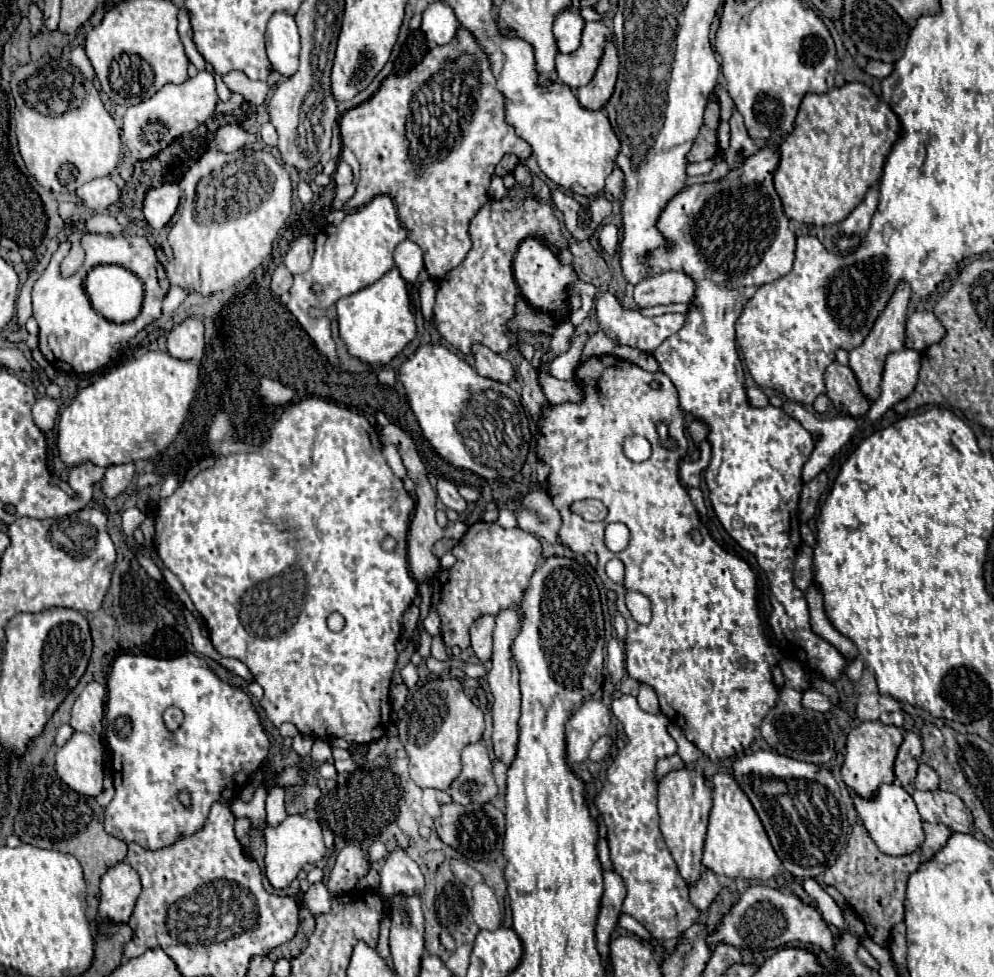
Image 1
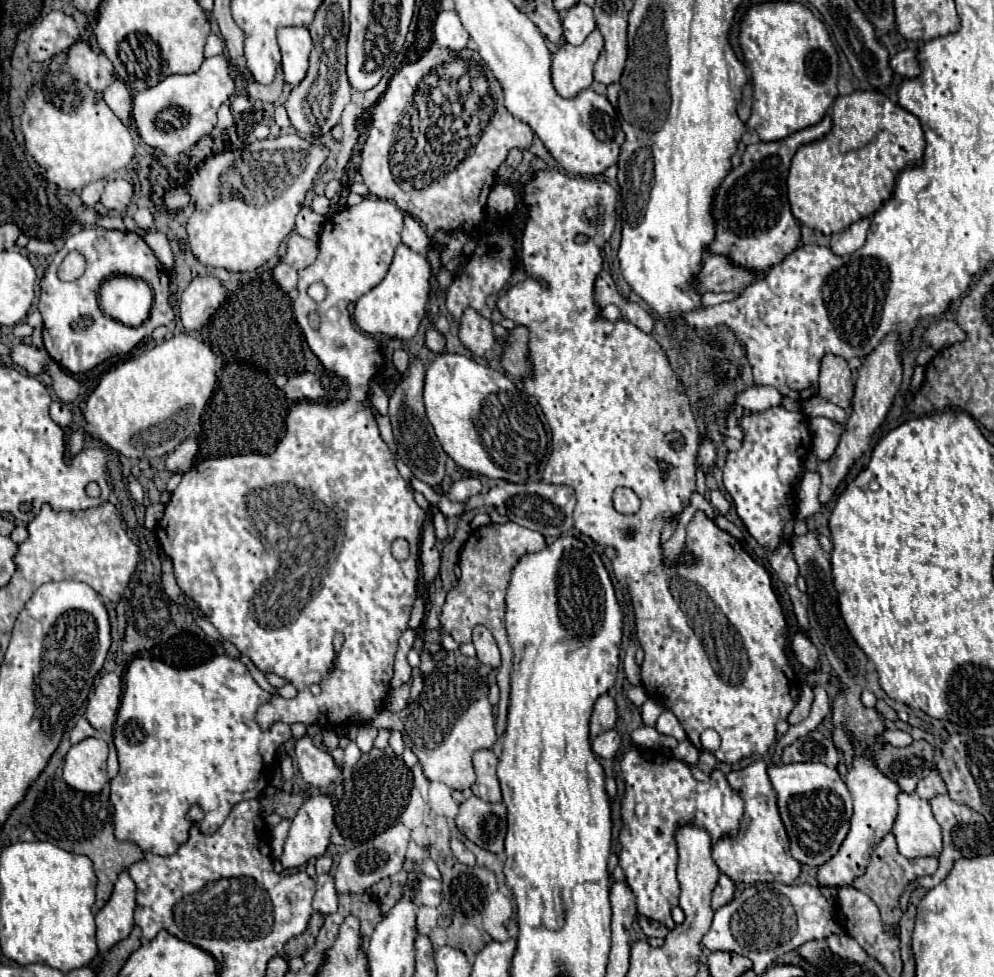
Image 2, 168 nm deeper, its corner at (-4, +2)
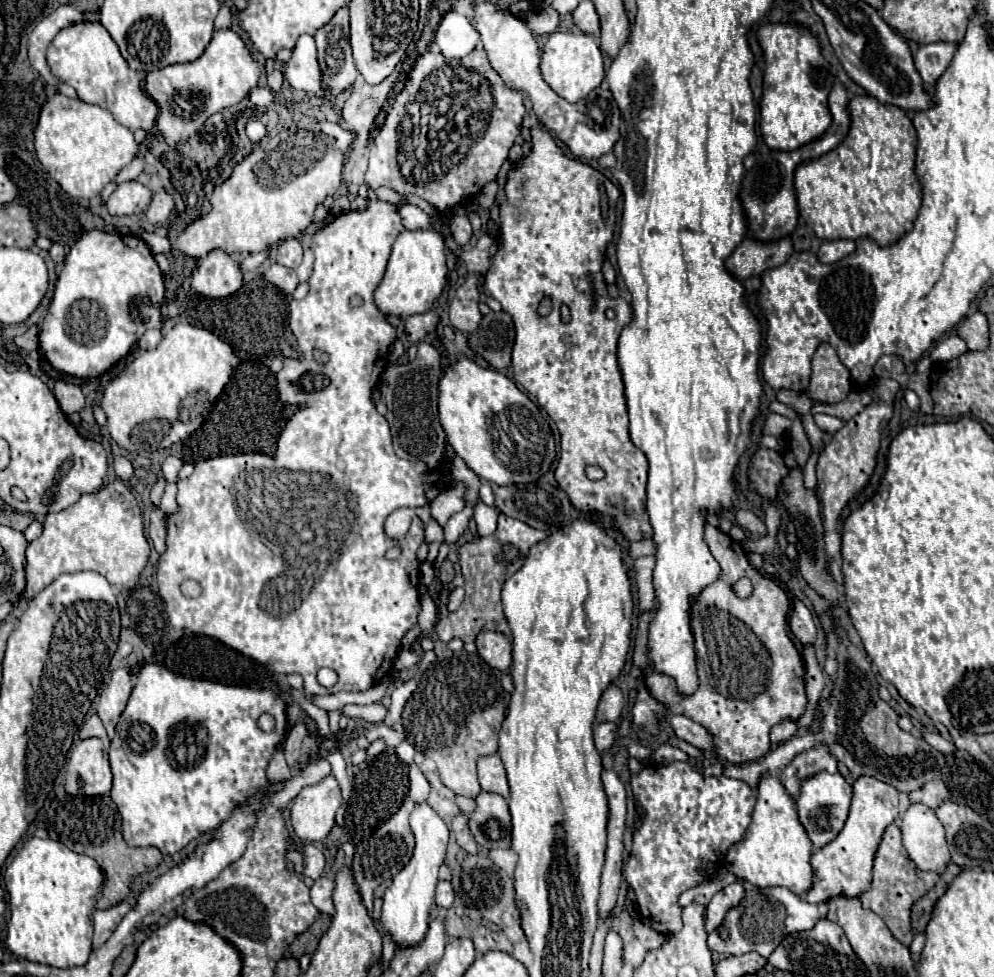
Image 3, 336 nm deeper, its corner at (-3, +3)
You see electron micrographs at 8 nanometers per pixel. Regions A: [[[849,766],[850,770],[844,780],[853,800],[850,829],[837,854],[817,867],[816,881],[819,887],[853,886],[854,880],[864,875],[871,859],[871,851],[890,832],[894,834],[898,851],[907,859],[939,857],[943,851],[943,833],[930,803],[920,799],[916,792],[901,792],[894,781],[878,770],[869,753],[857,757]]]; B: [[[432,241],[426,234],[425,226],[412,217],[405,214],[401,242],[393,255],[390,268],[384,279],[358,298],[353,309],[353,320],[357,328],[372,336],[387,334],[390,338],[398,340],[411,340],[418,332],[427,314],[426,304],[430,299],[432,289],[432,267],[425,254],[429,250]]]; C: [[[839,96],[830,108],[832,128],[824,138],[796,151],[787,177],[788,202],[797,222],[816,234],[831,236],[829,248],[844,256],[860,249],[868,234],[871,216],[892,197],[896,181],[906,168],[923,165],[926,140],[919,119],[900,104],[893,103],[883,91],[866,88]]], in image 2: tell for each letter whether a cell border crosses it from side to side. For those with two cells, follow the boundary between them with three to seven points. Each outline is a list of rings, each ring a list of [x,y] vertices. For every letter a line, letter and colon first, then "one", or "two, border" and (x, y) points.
A: two, border (901, 792), (896, 798), (898, 811), (894, 819), (892, 831)
B: two, border (400, 242), (412, 249), (424, 254)
C: two, border (870, 218), (864, 217), (859, 219), (831, 236)

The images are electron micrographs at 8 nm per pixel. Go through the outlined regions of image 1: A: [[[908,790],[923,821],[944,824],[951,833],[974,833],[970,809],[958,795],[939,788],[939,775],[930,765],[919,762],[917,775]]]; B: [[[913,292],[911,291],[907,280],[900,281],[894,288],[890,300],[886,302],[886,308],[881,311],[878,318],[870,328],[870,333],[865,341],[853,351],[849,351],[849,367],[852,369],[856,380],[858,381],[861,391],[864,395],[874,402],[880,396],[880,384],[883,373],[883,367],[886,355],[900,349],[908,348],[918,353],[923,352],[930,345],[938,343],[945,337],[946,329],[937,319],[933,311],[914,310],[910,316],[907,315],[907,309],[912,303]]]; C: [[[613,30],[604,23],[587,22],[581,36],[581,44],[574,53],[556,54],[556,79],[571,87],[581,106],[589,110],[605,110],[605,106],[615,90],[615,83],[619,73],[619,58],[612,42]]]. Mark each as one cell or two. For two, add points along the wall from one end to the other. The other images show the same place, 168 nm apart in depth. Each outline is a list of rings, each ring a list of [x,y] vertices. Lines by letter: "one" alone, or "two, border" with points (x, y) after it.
A: two, border (912, 787), (920, 790), (939, 788)
B: two, border (907, 317), (904, 323), (905, 347)
C: two, border (611, 41), (605, 46), (599, 64), (591, 79), (574, 91)

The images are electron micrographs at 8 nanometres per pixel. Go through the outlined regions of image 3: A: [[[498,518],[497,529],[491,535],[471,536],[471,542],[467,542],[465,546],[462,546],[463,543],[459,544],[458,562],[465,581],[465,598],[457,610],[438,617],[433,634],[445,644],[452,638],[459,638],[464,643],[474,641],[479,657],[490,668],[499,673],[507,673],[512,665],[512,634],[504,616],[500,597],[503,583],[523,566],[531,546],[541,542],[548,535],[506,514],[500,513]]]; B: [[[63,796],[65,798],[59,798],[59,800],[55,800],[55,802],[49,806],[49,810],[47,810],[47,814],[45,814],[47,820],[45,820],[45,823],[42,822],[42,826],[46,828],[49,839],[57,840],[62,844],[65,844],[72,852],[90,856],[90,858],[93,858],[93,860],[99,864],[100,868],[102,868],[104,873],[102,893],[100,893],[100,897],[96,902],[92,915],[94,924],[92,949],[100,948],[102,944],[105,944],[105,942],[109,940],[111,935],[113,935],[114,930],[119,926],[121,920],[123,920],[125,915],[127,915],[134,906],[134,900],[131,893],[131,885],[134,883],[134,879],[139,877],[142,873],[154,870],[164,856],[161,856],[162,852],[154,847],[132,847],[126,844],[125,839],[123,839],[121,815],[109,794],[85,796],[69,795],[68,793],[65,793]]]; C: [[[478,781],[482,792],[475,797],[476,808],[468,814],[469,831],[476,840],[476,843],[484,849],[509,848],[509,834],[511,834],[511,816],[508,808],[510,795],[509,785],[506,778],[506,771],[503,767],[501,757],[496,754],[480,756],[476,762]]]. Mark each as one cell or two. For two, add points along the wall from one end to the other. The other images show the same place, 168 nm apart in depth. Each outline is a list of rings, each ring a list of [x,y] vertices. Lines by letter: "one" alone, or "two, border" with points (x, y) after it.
A: two, border (510, 638), (492, 629), (482, 629), (476, 635), (474, 641)
B: two, border (132, 898), (123, 898), (104, 909), (95, 909)
C: two, border (482, 791), (498, 793), (507, 799)

